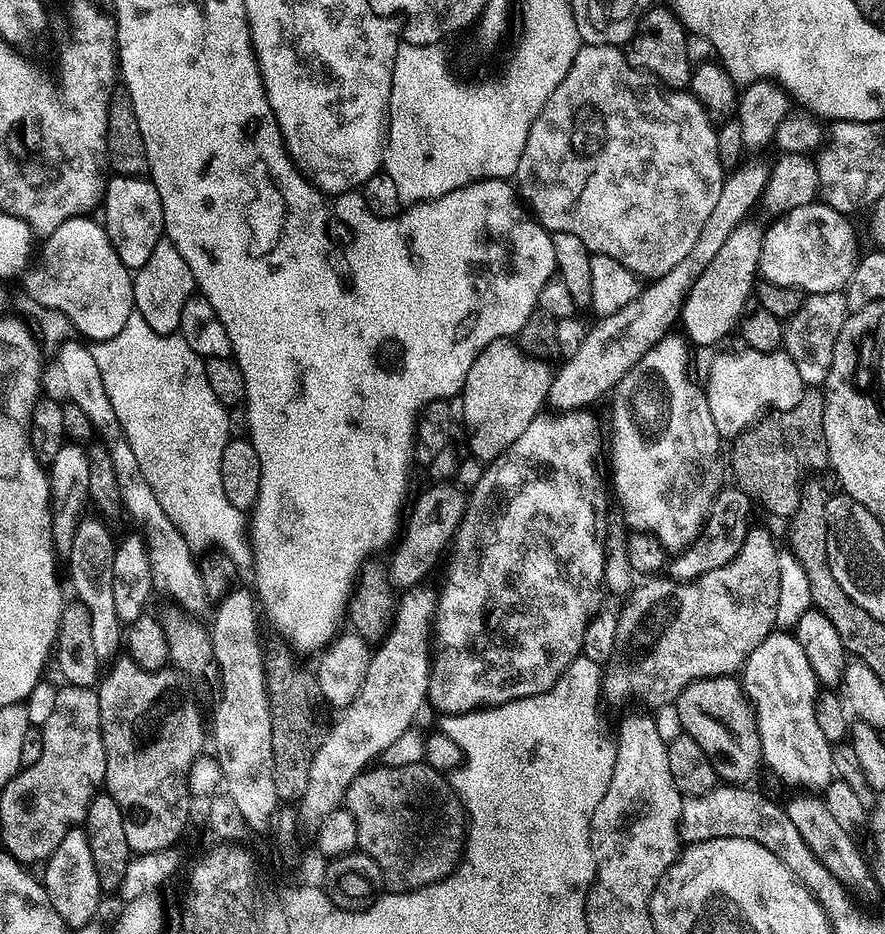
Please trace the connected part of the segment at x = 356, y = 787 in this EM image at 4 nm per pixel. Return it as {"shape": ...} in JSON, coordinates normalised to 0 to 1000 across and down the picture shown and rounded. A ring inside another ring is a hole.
{"shape":[[[476,816],[449,822],[417,821],[400,833],[386,861],[395,872],[400,872],[400,880],[405,880],[406,911],[427,923],[433,950],[440,956],[480,951],[484,946],[502,942],[519,925],[527,894],[524,862],[511,847],[510,838],[484,818]]]}

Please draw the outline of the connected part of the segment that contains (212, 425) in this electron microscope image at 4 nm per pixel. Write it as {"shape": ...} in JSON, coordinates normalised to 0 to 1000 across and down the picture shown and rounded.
{"shape":[[[201,358],[173,359],[172,381],[163,377],[145,377],[140,363],[134,359],[127,364],[105,367],[103,374],[106,388],[111,388],[111,396],[115,399],[124,435],[129,435],[129,443],[133,443],[133,452],[147,473],[147,482],[151,482],[151,490],[156,490],[156,499],[160,499],[160,507],[165,507],[169,525],[174,525],[174,533],[179,533],[188,554],[209,574],[216,588],[231,589],[243,585],[267,605],[284,605],[287,592],[278,573],[277,549],[256,536],[251,522],[251,484],[260,470],[256,463],[259,438],[242,426],[242,418],[237,418],[237,409],[233,409],[231,382],[219,379]]]}

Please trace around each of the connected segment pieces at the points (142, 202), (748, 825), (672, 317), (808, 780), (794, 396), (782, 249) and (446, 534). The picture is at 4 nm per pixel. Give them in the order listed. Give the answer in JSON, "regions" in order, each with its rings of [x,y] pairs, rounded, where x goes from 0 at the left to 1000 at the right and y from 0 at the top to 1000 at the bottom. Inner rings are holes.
{"regions":[[[[128,187],[118,199],[116,223],[115,241],[122,248],[129,271],[133,272],[133,276],[146,289],[165,285],[174,263],[179,263],[179,259],[185,253],[183,212],[179,212],[179,203],[172,198],[171,192],[162,187]]],[[[811,842],[797,852],[776,853],[771,863],[768,877],[768,897],[773,901],[801,899],[802,897],[843,897],[866,906],[875,919],[879,919],[897,936],[897,940],[913,956],[927,959],[942,959],[944,937],[930,926],[929,922],[906,901],[906,893],[897,885],[897,880],[886,870],[885,864],[867,857],[859,848],[849,848],[845,842]],[[938,955],[938,957],[936,957]]],[[[845,171],[842,176],[836,176],[832,181],[824,183],[818,191],[816,199],[816,208],[811,211],[811,217],[807,221],[806,228],[798,236],[798,242],[793,242],[793,251],[789,255],[789,259],[784,261],[784,268],[780,268],[780,272],[775,272],[775,276],[771,276],[771,281],[766,281],[766,285],[762,285],[762,289],[757,289],[757,293],[748,293],[745,299],[733,303],[727,309],[716,322],[711,327],[698,332],[697,335],[688,338],[679,338],[672,345],[673,348],[666,350],[661,354],[658,362],[658,370],[653,373],[652,378],[641,382],[636,387],[637,391],[632,395],[627,395],[624,404],[624,412],[619,419],[618,436],[626,438],[629,442],[650,441],[652,439],[663,438],[664,433],[669,433],[672,428],[678,427],[682,422],[690,421],[698,408],[704,405],[720,388],[731,379],[738,369],[745,367],[756,359],[757,351],[765,350],[766,344],[769,342],[773,320],[775,320],[777,312],[784,306],[788,297],[801,285],[819,262],[820,255],[829,249],[829,246],[840,241],[845,236],[845,226],[858,216],[859,212],[864,209],[867,203],[867,195],[869,188],[870,176],[863,171]]],[[[873,675],[866,684],[856,687],[843,704],[838,716],[838,738],[850,759],[854,763],[854,781],[859,787],[859,808],[866,822],[877,831],[882,831],[890,839],[905,839],[908,846],[930,846],[942,834],[940,825],[941,798],[924,778],[922,754],[924,751],[924,729],[915,711],[915,704],[906,692],[902,692],[898,680],[890,675]]],[[[851,373],[835,376],[820,377],[811,382],[800,398],[798,423],[802,448],[807,448],[807,456],[811,456],[815,469],[831,469],[869,443],[894,439],[902,434],[911,416],[902,400],[902,392],[897,392],[897,383],[893,383],[889,377],[858,377]]],[[[921,214],[879,233],[860,254],[858,297],[864,303],[899,308],[914,316],[953,312],[963,297],[967,274],[967,255],[959,232]]],[[[501,516],[489,517],[486,522],[481,524],[470,536],[464,540],[459,548],[459,556],[454,561],[454,569],[451,571],[450,577],[446,579],[445,586],[442,588],[443,596],[436,600],[436,616],[440,622],[449,623],[447,621],[461,621],[456,623],[470,623],[478,612],[484,612],[488,608],[488,602],[492,600],[493,594],[501,589],[502,586],[507,586],[512,579],[516,566],[524,554],[524,545],[527,543],[525,528],[520,528],[514,522],[514,517]]]]}

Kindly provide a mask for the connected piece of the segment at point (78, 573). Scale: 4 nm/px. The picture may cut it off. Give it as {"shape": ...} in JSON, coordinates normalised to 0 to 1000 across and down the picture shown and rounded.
{"shape":[[[92,555],[87,559],[81,579],[75,585],[77,591],[77,617],[81,620],[85,641],[96,647],[102,655],[103,682],[113,704],[120,704],[127,695],[138,687],[138,665],[129,653],[129,593],[132,579],[127,578],[122,565],[113,557]]]}

